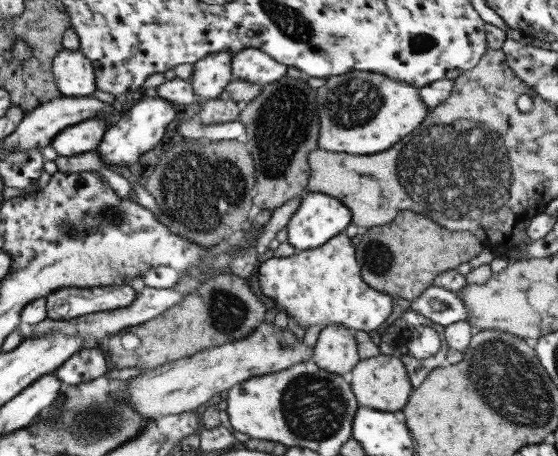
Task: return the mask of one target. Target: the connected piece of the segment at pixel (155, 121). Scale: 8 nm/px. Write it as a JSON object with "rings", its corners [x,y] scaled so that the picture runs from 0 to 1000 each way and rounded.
{"rings":[[[272,202],[242,211],[237,235],[206,274],[190,281],[183,311],[176,318],[174,331],[186,349],[188,362],[219,362],[242,375],[249,344],[272,329],[292,305],[299,279],[308,265],[315,265],[317,250],[312,228]]]}

